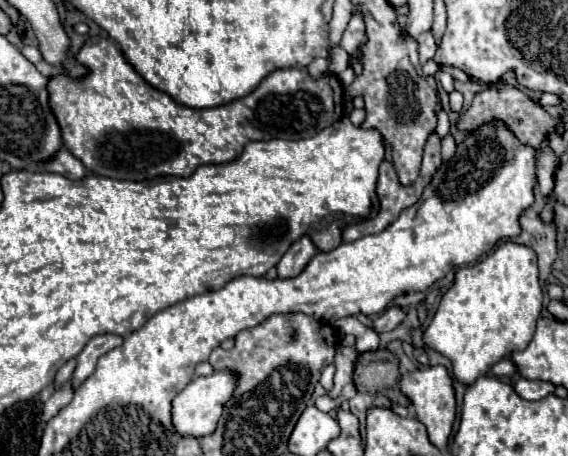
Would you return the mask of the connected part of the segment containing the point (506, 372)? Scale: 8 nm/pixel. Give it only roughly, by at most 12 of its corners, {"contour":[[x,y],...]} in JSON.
{"contour":[[508,358],[490,368],[494,376],[510,376],[516,372]]}

